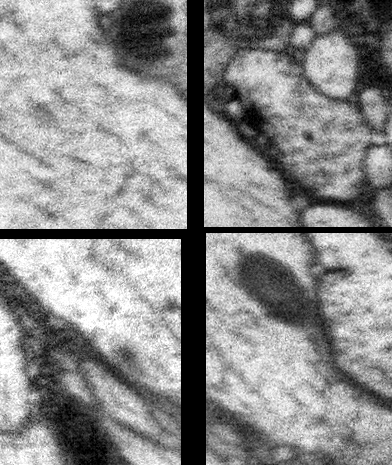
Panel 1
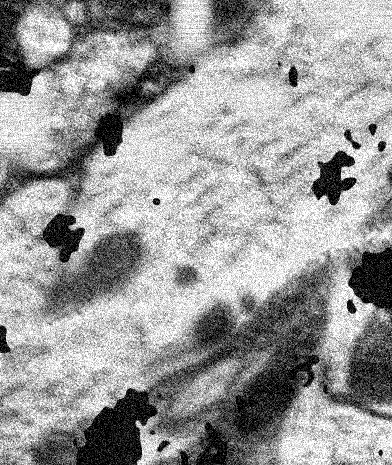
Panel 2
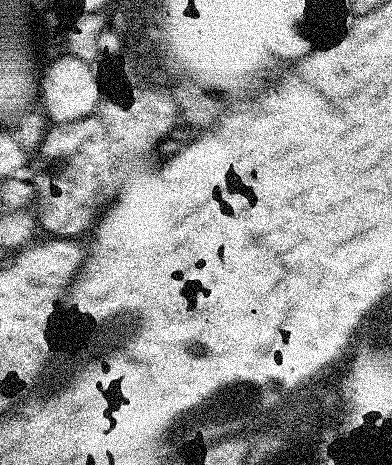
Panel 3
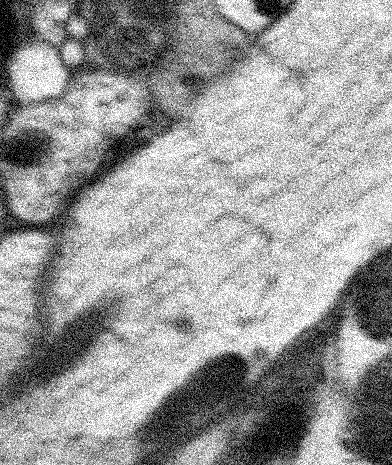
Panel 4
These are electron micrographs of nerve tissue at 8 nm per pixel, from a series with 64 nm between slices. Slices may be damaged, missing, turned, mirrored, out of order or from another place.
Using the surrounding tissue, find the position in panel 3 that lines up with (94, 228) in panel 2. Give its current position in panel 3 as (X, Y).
(108, 294)

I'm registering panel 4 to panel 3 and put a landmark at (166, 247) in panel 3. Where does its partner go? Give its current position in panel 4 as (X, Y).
(145, 226)

